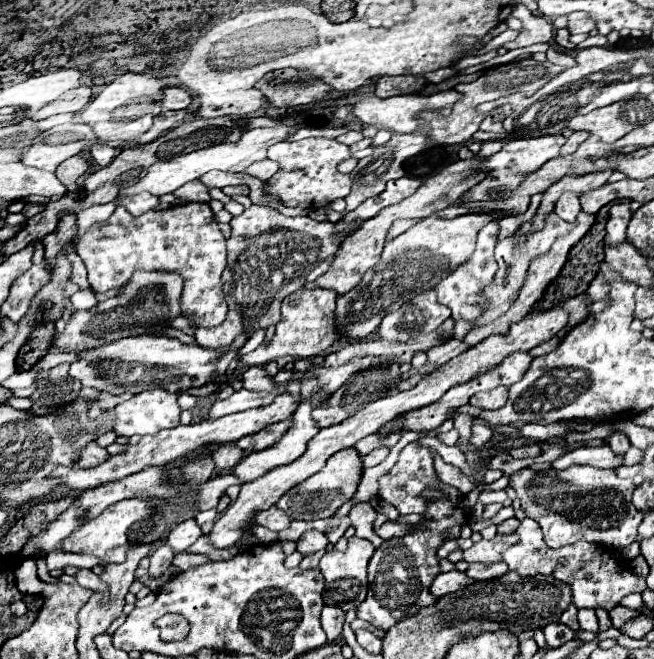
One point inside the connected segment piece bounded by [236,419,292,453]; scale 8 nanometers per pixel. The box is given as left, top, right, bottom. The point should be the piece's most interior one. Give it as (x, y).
(269, 435)

